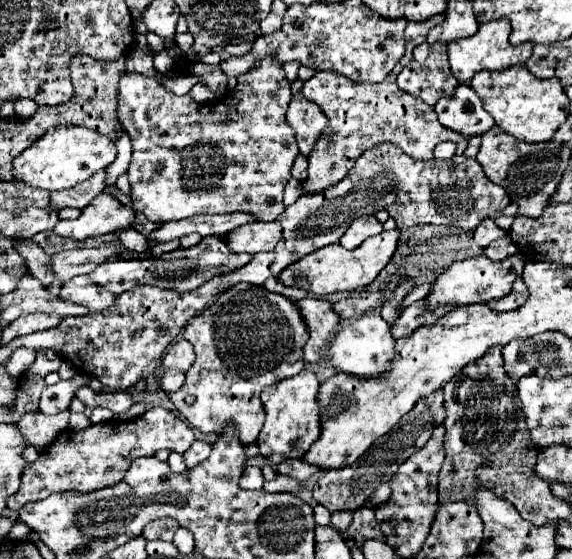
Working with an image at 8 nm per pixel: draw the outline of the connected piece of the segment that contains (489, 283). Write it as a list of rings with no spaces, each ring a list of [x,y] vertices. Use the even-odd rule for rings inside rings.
[[[478,255],[466,261],[452,263],[452,267],[434,281],[434,291],[428,295],[430,307],[434,309],[440,303],[456,303],[458,307],[468,307],[474,303],[488,303],[490,299],[500,299],[508,295],[508,291],[512,291],[512,283],[522,275],[522,269],[524,259],[520,255],[512,255],[504,261],[492,261],[486,255]]]

